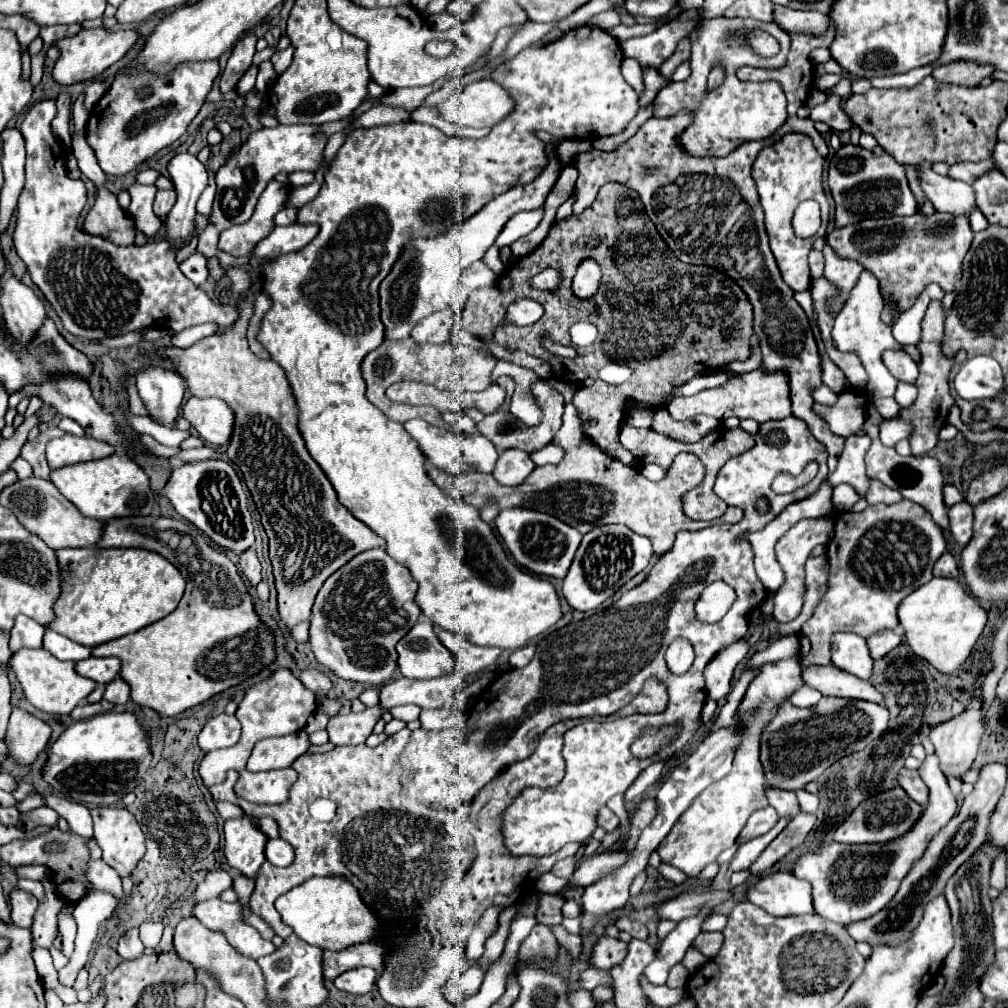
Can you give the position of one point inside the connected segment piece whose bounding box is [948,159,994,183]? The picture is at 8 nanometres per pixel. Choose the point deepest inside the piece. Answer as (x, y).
(968, 172)

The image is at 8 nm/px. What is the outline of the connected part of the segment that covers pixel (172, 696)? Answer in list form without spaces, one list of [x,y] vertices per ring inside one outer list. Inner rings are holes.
[[[160,515],[110,519],[98,547],[138,547],[154,551],[168,559],[186,579],[186,593],[178,609],[166,619],[92,649],[94,657],[114,655],[122,659],[120,677],[130,683],[134,703],[150,707],[162,717],[172,717],[244,683],[274,663],[274,635],[256,613],[252,595],[236,571],[236,565],[232,561],[228,563],[226,553],[216,551],[194,525]],[[174,535],[176,545],[170,545],[168,539]],[[204,561],[214,561],[214,569],[204,567]],[[210,577],[212,581],[220,579],[220,597],[204,585]]]

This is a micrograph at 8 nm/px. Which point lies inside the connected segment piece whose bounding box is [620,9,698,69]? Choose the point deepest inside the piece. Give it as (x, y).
(652, 50)

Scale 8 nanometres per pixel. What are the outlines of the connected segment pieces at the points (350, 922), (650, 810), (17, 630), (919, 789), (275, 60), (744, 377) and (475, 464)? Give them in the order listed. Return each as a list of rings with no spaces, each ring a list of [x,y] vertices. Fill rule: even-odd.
[[[312,877],[294,887],[290,893],[280,895],[274,905],[282,915],[282,921],[290,925],[300,939],[320,949],[342,951],[354,943],[374,939],[378,931],[378,915],[374,915],[374,911],[362,903],[358,889],[340,877]]]
[[[644,799],[638,805],[638,809],[636,809],[634,817],[632,817],[632,823],[630,823],[630,847],[634,847],[634,843],[638,841],[642,829],[652,823],[654,815],[656,815],[656,803],[654,803],[654,799]]]
[[[18,615],[16,625],[14,625],[12,633],[10,633],[10,651],[16,653],[18,649],[24,649],[24,647],[40,649],[44,631],[46,631],[46,627],[42,627],[34,619],[30,619],[26,615]]]
[[[902,769],[898,773],[898,785],[908,793],[910,799],[914,799],[920,805],[926,805],[928,799],[928,787],[924,785],[924,781],[920,779],[918,771],[910,771],[910,769]]]
[[[290,45],[286,51],[282,51],[282,53],[274,53],[274,55],[272,55],[272,65],[274,65],[274,69],[276,69],[278,75],[286,71],[286,61],[292,59],[292,53],[294,53],[294,47]]]
[[[758,367],[750,373],[742,373],[722,387],[706,389],[706,391],[700,391],[700,393],[688,397],[676,397],[668,403],[666,409],[678,421],[694,419],[696,415],[712,415],[716,419],[728,419],[728,417],[746,419],[746,417],[750,417],[758,423],[764,423],[770,419],[784,419],[784,417],[792,415],[790,387],[788,387],[786,373],[764,373],[762,367]]]
[[[410,419],[404,423],[404,429],[414,437],[414,441],[418,443],[426,461],[438,469],[444,469],[454,475],[470,473],[470,471],[478,471],[478,473],[494,471],[494,463],[498,461],[498,451],[486,437],[482,437],[482,433],[458,435],[452,429],[438,429],[430,423],[426,423],[424,419]]]

